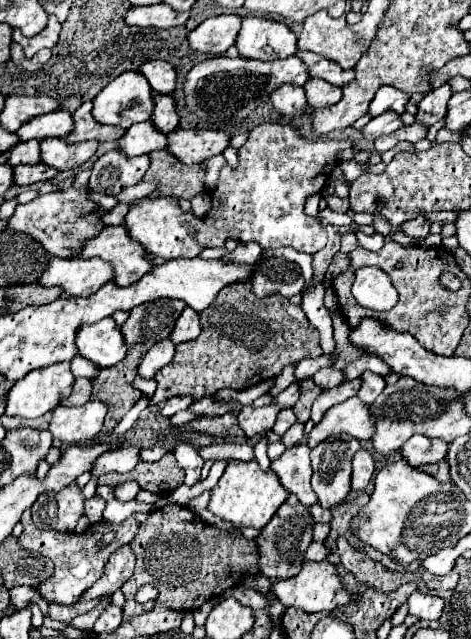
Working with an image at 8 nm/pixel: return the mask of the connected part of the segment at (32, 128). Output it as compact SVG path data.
M50 111L40 117L32 117L16 131L22 141L44 139L44 137L64 137L72 131L72 115L68 111Z

